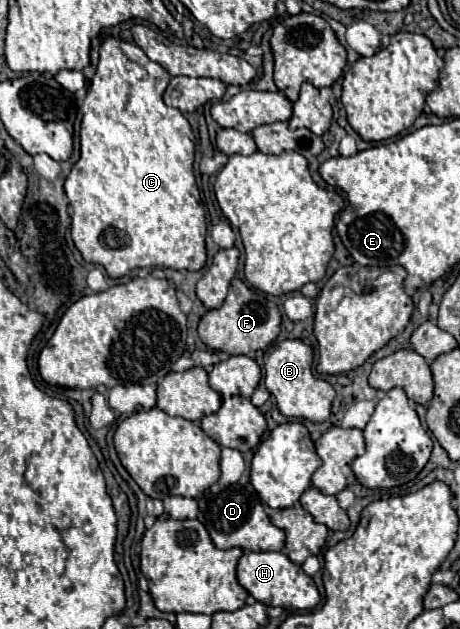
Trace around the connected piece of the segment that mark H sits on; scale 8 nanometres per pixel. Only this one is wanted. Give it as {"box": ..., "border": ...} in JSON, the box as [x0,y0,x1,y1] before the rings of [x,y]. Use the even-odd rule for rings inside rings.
{"box":[237,553,319,609],"border":[[[245,553],[237,565],[237,579],[239,583],[253,595],[259,603],[283,609],[313,609],[319,603],[319,591],[309,575],[303,569],[289,561],[283,553]]]}

